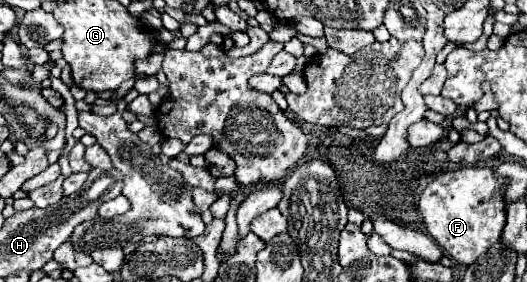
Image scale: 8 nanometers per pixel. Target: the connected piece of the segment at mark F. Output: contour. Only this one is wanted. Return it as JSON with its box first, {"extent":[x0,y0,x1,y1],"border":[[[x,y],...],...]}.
{"extent":[419,167,505,265],"border":[[[463,167],[439,175],[421,193],[419,211],[429,235],[457,263],[471,265],[499,241],[505,225],[505,201],[501,195],[501,185],[505,183],[489,167]]]}

